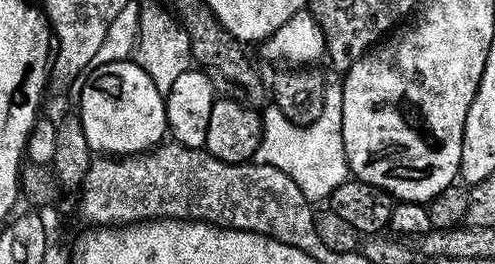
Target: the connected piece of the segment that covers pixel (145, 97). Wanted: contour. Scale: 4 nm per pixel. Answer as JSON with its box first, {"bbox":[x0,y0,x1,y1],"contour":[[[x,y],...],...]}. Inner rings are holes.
{"bbox":[79,60,170,160],"contour":[[[133,60],[99,68],[83,89],[79,113],[81,113],[79,121],[87,136],[87,144],[97,156],[112,156],[117,160],[144,156],[162,145],[170,133],[166,95],[161,94],[159,88],[155,88],[155,80],[151,80],[151,76],[147,76],[147,72],[143,72],[143,68]]]}

